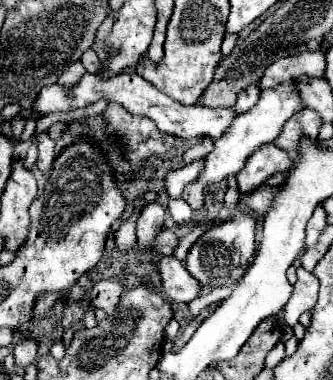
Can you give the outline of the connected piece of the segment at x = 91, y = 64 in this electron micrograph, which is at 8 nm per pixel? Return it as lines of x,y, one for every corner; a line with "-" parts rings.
90,49
88,53
84,53
80,61
82,61
82,65
86,67
86,71
91,74
97,74
102,66
101,60
98,59
98,55
96,55
92,49

